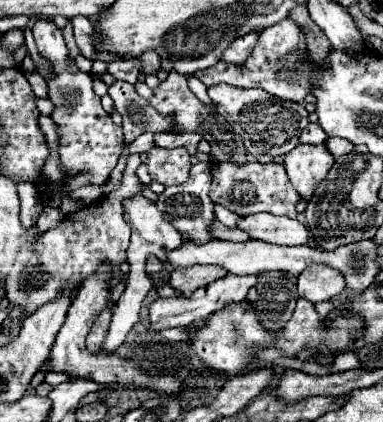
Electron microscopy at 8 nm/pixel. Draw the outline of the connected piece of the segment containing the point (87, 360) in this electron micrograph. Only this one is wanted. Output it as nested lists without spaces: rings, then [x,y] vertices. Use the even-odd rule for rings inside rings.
[[[102,269],[102,275],[98,277],[90,277],[90,281],[84,281],[68,309],[66,321],[62,325],[62,329],[56,335],[56,341],[52,345],[50,351],[50,359],[46,361],[46,365],[50,365],[50,371],[54,373],[66,373],[70,377],[80,377],[80,379],[90,379],[98,385],[104,383],[136,383],[136,385],[144,385],[144,387],[152,387],[160,393],[178,393],[180,391],[180,381],[174,377],[158,377],[152,379],[148,377],[136,363],[132,363],[130,359],[122,359],[118,355],[110,355],[110,357],[102,357],[102,353],[92,353],[86,351],[86,335],[88,329],[92,327],[94,319],[100,315],[100,311],[106,307],[106,301],[110,297],[110,289],[106,289],[106,285],[102,285],[102,281],[106,281],[106,269]]]

